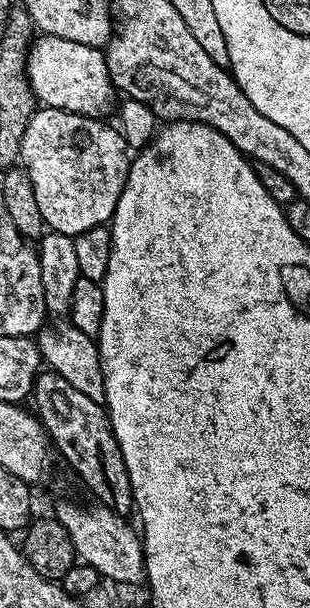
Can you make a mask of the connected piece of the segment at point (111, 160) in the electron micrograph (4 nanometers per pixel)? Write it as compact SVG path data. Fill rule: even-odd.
M40 106L29 121L29 129L25 129L21 165L33 181L37 206L50 230L74 237L85 233L85 229L110 224L115 216L132 156L122 130L103 122L107 121Z

